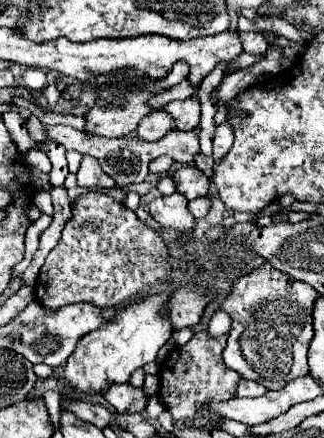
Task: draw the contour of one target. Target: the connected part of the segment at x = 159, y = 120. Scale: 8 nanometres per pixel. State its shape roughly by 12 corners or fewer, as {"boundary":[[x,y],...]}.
{"boundary":[[167,112],[147,114],[135,132],[141,140],[153,142],[173,130]]}

